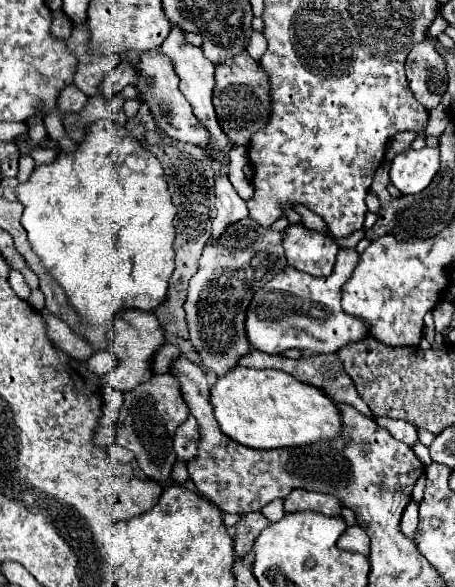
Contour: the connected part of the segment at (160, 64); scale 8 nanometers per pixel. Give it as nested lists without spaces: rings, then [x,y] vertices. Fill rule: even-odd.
[[[160,49],[142,53],[138,71],[140,71],[140,83],[136,83],[136,87],[142,91],[142,101],[152,109],[160,131],[172,139],[204,147],[204,143],[208,143],[208,131],[200,127],[200,121],[196,119],[190,103],[178,91],[178,77],[172,69],[172,63],[164,55],[160,55]]]

